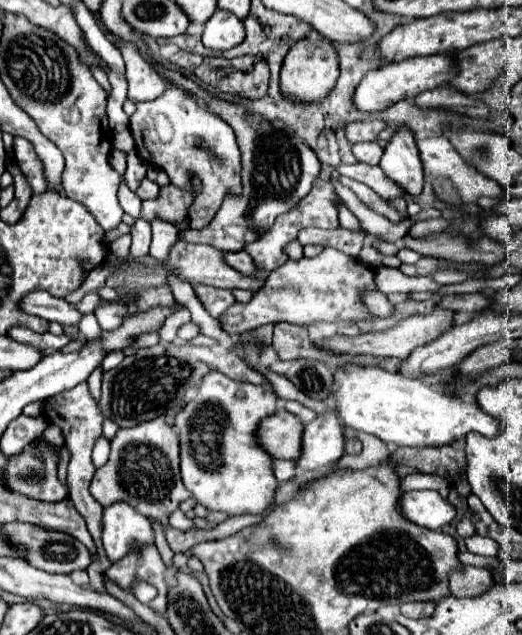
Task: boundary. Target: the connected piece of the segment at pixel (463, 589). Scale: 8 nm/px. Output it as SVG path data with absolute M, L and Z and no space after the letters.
M467 565L463 566L463 570L449 574L449 586L453 596L477 596L487 592L489 586L493 586L493 578L487 570Z

